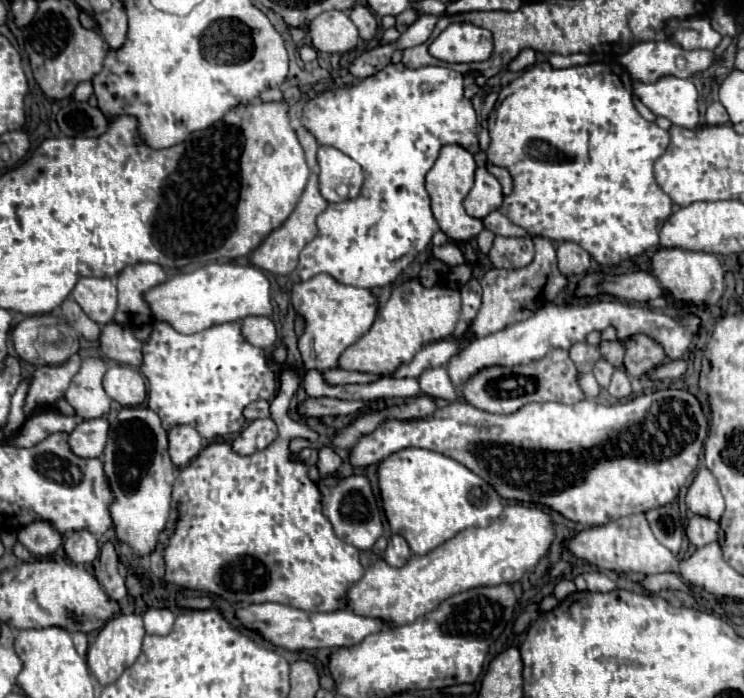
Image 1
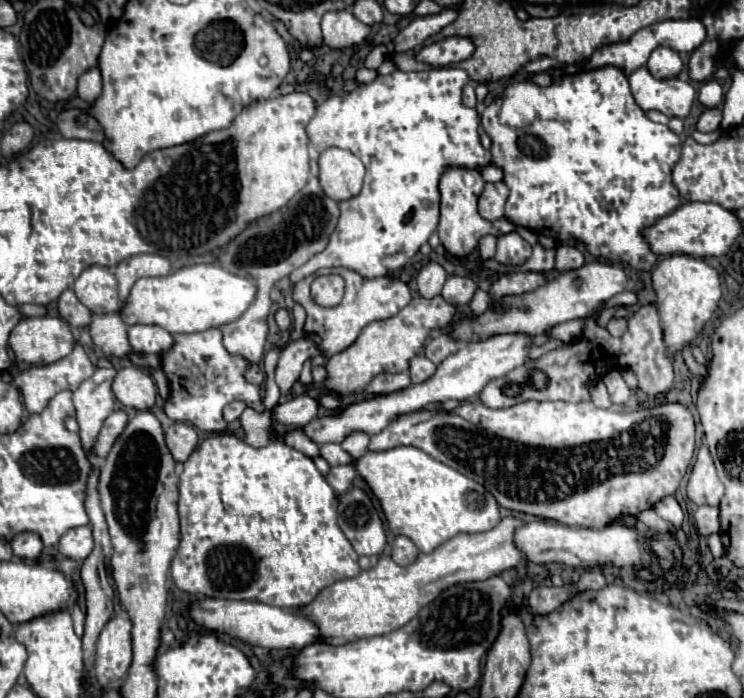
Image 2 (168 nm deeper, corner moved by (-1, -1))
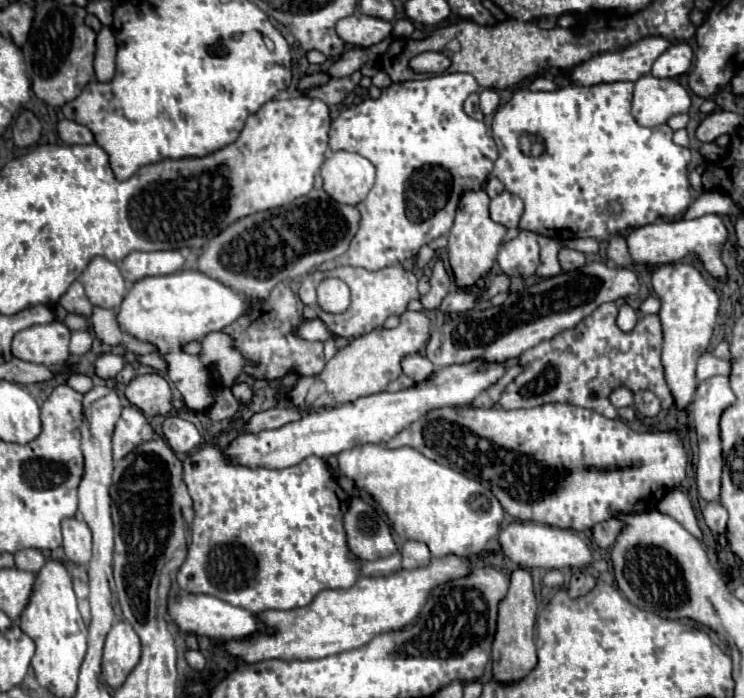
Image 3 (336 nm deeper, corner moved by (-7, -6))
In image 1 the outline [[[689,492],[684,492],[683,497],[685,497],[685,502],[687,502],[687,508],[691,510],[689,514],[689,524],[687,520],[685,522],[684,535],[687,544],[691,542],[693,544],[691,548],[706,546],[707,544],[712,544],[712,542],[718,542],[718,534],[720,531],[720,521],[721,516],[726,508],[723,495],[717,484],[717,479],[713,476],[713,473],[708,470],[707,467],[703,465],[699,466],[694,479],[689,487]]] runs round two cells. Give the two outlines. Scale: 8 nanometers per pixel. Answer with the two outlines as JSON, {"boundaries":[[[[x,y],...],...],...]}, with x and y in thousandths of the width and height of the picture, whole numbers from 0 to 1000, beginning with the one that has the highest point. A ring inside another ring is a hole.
{"boundaries":[[[[945,666],[940,668],[933,686],[926,698],[926,705],[919,705],[926,736],[946,739],[952,745],[968,746],[976,728],[972,709],[958,678]]],[[[926,739],[926,751],[921,748],[919,766],[923,779],[931,779],[929,785],[949,782],[957,777],[965,777],[968,751],[965,746],[952,745],[946,739]]]]}

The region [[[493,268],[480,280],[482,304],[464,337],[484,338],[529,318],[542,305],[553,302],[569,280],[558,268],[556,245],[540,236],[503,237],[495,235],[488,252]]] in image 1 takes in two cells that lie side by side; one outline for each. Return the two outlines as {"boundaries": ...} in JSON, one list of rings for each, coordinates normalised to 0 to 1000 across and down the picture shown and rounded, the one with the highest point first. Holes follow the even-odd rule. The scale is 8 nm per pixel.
{"boundaries":[[[[665,337],[656,361],[657,374],[667,385],[691,387],[710,381],[718,368],[718,348],[712,338],[676,340]]],[[[726,338],[715,340],[718,348],[716,374],[704,384],[675,387],[661,384],[645,401],[648,411],[648,436],[641,451],[632,464],[632,474],[624,483],[651,484],[663,476],[672,476],[695,461],[711,456],[728,437],[743,433],[761,414],[765,401],[750,384],[747,351]]]]}

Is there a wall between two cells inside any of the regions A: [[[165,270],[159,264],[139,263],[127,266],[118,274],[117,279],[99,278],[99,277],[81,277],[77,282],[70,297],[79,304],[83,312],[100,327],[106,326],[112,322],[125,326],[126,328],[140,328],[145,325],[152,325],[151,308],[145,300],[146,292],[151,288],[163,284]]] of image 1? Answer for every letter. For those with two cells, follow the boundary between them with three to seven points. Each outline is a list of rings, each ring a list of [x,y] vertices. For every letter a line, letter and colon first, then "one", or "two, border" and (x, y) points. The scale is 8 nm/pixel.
A: two, border (115, 280), (117, 306), (113, 316), (114, 321)

